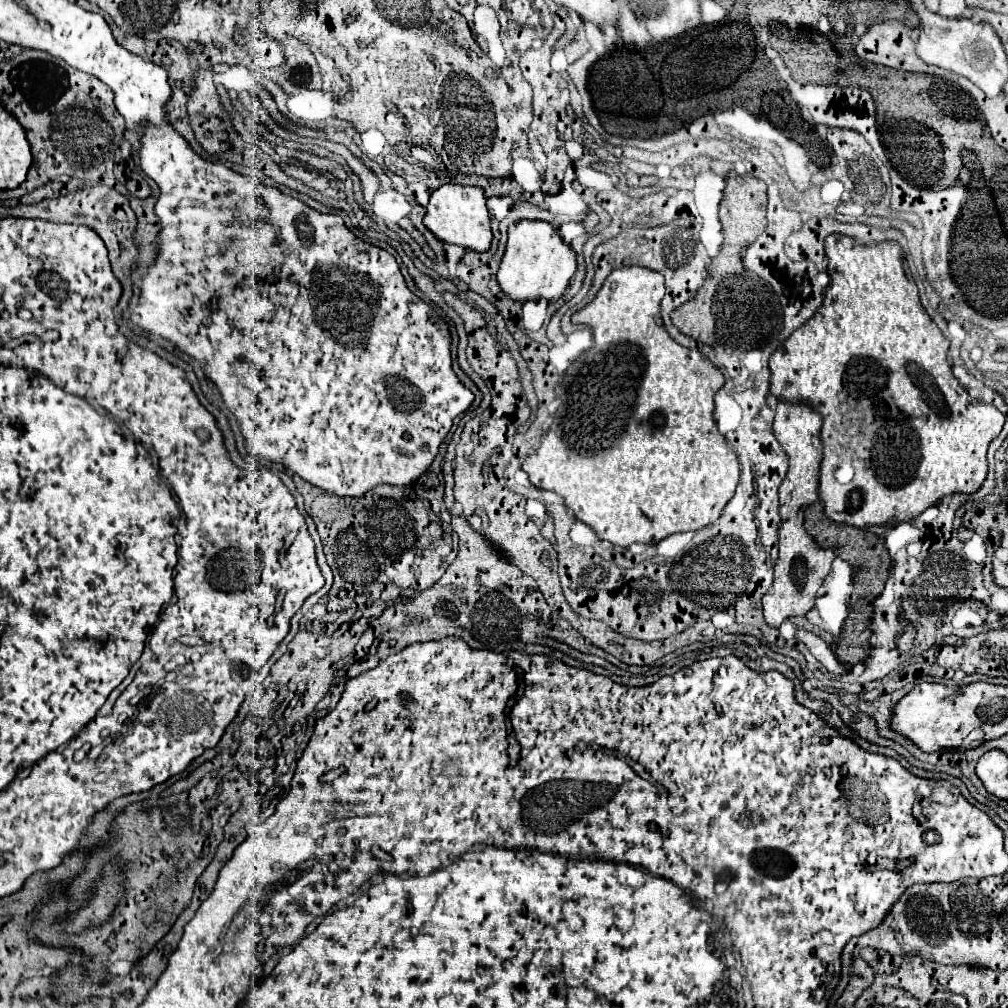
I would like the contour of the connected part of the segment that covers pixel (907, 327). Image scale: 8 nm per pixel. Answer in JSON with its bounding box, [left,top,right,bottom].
[769,234,1003,536]

